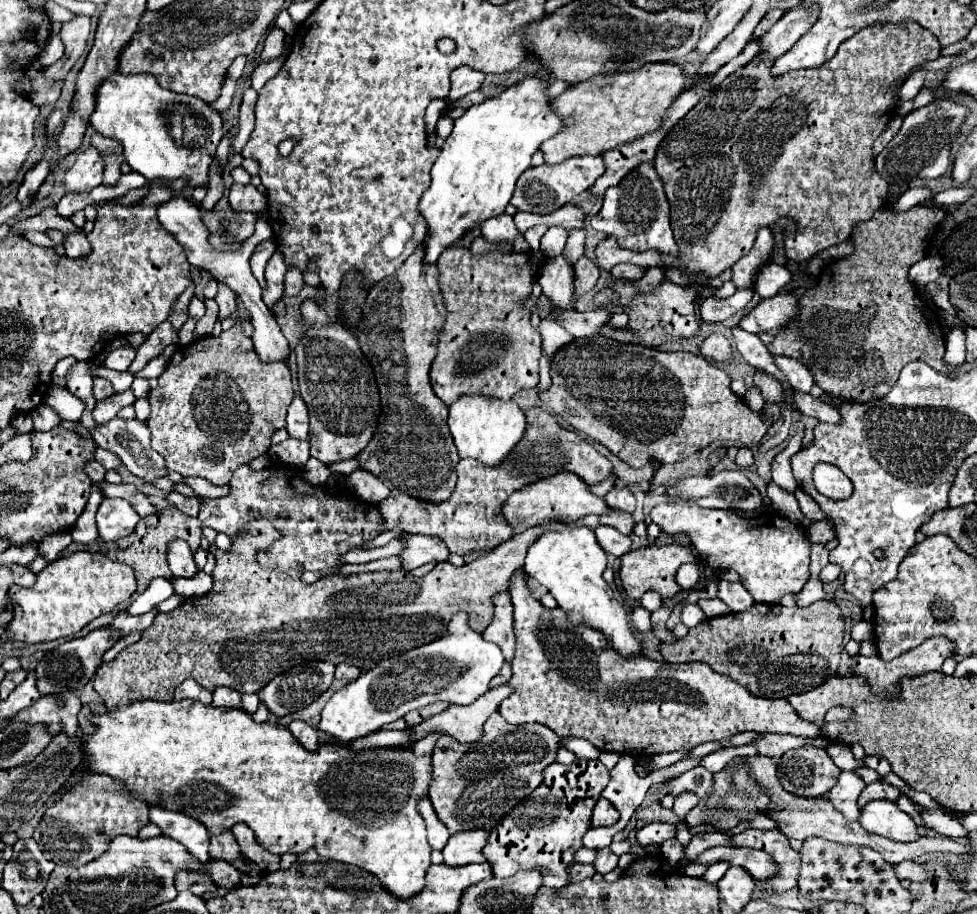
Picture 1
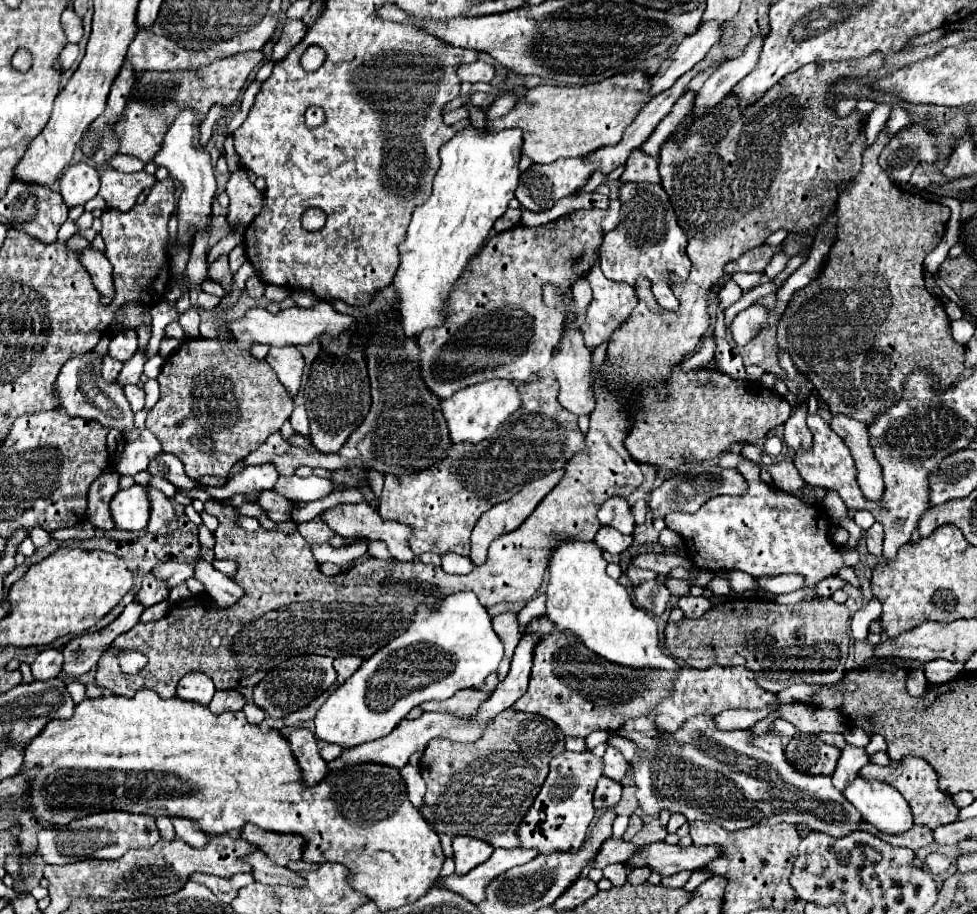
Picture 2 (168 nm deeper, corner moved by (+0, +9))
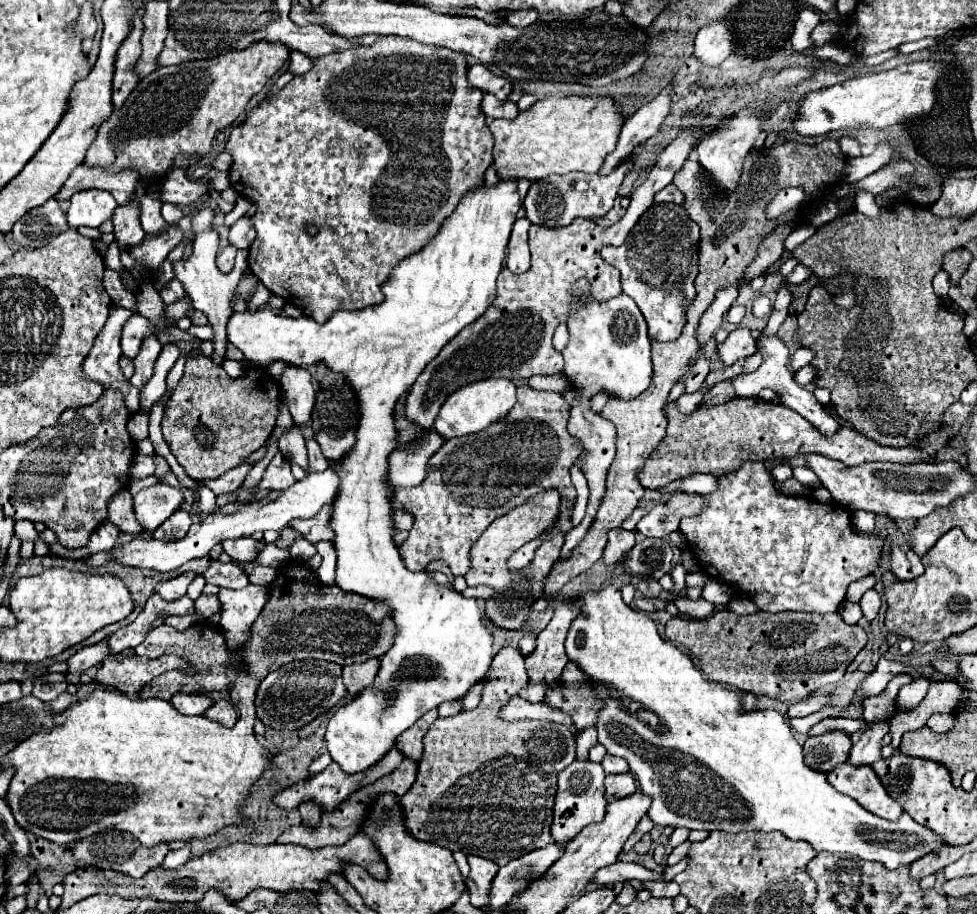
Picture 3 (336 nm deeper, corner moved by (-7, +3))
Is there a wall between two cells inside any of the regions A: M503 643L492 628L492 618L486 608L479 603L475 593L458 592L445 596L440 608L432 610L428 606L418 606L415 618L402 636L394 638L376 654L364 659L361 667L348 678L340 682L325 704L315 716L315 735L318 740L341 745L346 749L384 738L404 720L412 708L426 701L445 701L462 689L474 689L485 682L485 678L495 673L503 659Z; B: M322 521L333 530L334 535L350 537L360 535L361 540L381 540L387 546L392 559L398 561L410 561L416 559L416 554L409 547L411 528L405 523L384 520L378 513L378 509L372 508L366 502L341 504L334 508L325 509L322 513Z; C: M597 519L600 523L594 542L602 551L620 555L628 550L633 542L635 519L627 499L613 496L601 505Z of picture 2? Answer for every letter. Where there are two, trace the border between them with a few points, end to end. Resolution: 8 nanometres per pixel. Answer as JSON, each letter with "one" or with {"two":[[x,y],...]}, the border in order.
{"A":"one","B":"one","C":{"two":[[600,525],[610,525],[622,533],[631,535]]}}

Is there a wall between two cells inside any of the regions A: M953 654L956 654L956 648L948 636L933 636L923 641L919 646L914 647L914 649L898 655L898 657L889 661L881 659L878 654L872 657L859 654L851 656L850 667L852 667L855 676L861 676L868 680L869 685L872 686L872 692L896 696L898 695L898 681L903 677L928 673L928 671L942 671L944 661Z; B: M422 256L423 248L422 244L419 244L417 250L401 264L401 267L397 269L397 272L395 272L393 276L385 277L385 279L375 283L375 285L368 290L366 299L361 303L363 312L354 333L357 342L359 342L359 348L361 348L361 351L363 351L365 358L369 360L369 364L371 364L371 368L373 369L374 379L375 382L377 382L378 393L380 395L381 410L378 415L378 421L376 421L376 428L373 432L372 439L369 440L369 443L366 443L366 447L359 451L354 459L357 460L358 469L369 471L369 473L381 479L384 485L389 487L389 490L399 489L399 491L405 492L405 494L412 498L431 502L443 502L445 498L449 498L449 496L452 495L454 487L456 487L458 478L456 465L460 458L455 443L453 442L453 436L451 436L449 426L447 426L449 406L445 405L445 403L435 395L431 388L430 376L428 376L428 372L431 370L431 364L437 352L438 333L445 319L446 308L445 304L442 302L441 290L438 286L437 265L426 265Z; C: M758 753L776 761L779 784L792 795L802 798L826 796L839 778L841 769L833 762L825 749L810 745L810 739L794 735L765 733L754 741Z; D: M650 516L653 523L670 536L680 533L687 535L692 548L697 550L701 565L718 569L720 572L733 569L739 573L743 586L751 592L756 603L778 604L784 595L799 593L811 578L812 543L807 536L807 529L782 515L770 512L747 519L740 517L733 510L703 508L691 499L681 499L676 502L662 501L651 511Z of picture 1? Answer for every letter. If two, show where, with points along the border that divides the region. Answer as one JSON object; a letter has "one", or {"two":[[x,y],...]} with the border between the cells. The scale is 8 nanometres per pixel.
{"A":"one","B":"one","C":{"two":[[809,745],[790,748],[776,761]]},"D":"one"}

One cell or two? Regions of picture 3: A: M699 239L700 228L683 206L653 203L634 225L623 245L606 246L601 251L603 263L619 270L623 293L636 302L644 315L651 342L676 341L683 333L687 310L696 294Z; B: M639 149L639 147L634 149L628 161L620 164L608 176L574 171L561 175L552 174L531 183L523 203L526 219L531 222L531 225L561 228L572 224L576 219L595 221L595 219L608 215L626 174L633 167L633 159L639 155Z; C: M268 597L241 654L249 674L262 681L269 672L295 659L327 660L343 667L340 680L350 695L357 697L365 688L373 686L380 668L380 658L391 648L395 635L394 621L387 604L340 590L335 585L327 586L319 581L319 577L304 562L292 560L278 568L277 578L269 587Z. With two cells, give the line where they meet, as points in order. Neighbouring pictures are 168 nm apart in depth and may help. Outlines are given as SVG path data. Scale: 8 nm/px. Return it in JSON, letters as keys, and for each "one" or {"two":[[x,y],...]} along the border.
{"A":"one","B":"one","C":{"two":[[379,659],[371,657],[361,662],[346,664],[343,667]]}}

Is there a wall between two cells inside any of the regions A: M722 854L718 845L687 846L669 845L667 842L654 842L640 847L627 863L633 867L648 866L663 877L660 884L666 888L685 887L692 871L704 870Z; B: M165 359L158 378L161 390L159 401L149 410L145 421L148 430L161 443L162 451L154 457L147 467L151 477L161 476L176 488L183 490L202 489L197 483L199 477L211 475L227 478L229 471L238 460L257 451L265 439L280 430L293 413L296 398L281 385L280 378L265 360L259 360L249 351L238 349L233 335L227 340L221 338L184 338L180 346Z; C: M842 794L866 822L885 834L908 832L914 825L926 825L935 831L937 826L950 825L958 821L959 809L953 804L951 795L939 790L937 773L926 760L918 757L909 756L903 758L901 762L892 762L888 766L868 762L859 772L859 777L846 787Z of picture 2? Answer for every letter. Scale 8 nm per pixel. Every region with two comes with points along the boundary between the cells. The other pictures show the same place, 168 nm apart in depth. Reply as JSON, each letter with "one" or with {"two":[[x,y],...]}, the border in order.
{"A":{"two":[[691,871],[685,869],[663,877]]},"B":{"two":[[162,451],[172,453],[181,462],[184,471],[195,479]]},"C":{"two":[[859,777],[868,780],[884,781],[888,785],[892,785],[908,804],[914,824]]}}

